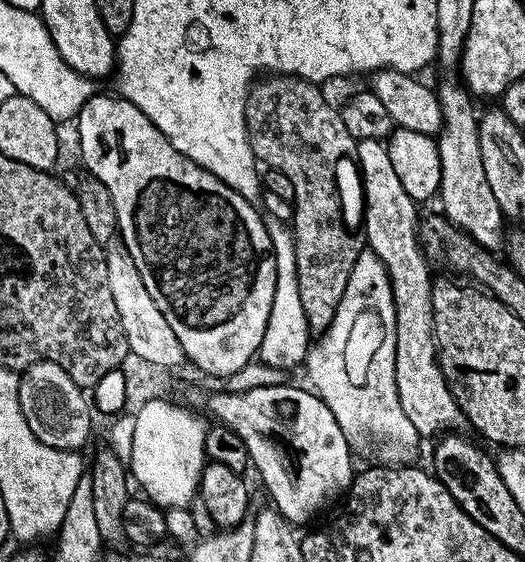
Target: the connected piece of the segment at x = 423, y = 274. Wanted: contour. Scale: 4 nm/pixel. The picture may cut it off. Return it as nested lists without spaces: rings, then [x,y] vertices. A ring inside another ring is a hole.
[[[363,139],[357,142],[357,147],[356,162],[364,189],[363,230],[365,229],[365,237],[369,240],[368,248],[385,265],[395,303],[395,385],[399,403],[403,407],[403,415],[411,419],[411,427],[415,427],[422,438],[436,438],[457,427],[457,424],[462,424],[463,418],[461,408],[453,398],[437,362],[431,303],[435,277],[434,274],[429,274],[430,262],[421,251],[418,206],[409,198],[407,191],[403,191],[403,183],[399,183],[399,175],[395,175],[389,146],[385,141]]]

